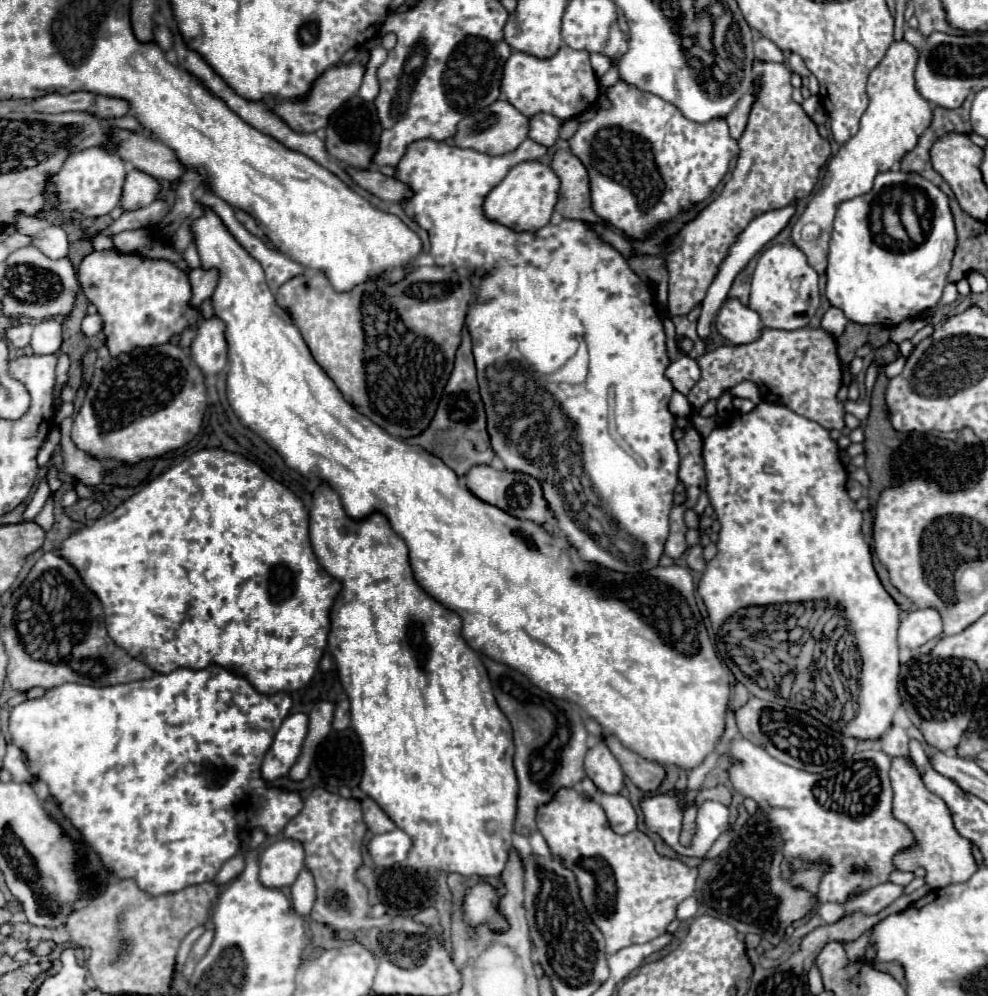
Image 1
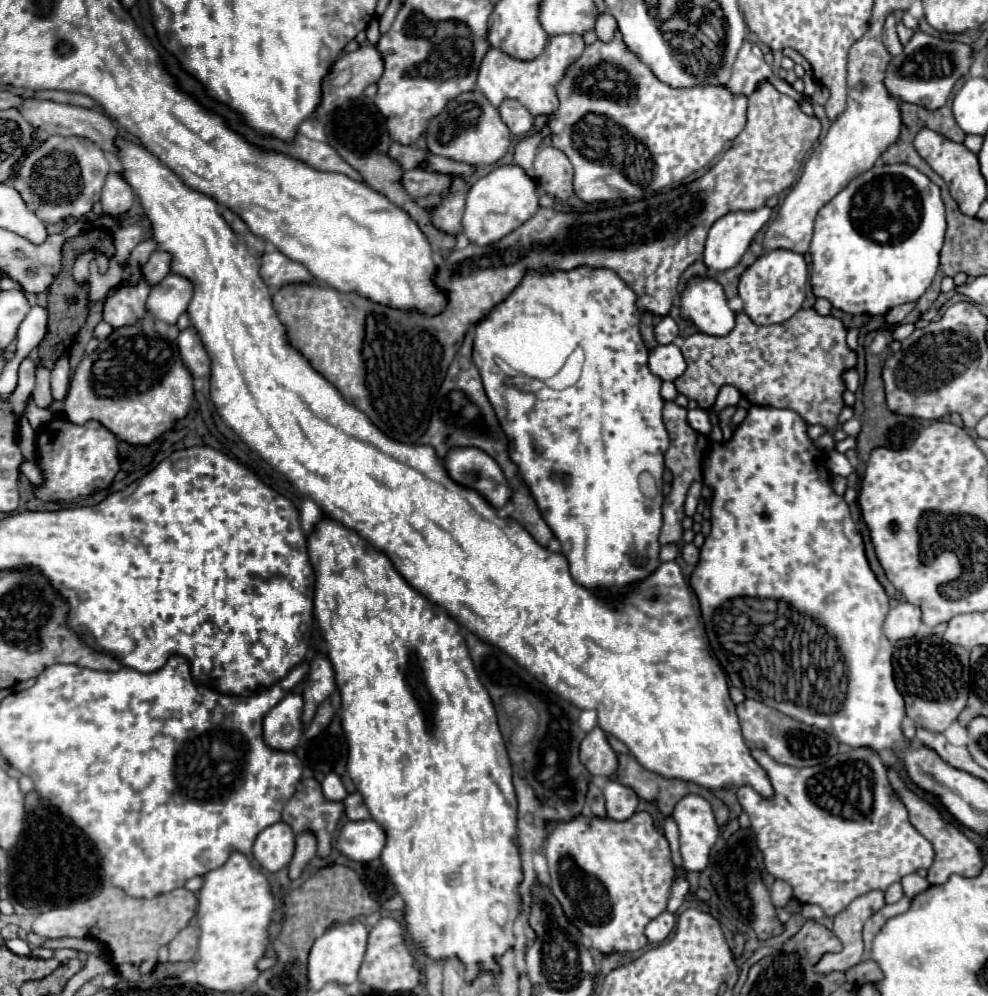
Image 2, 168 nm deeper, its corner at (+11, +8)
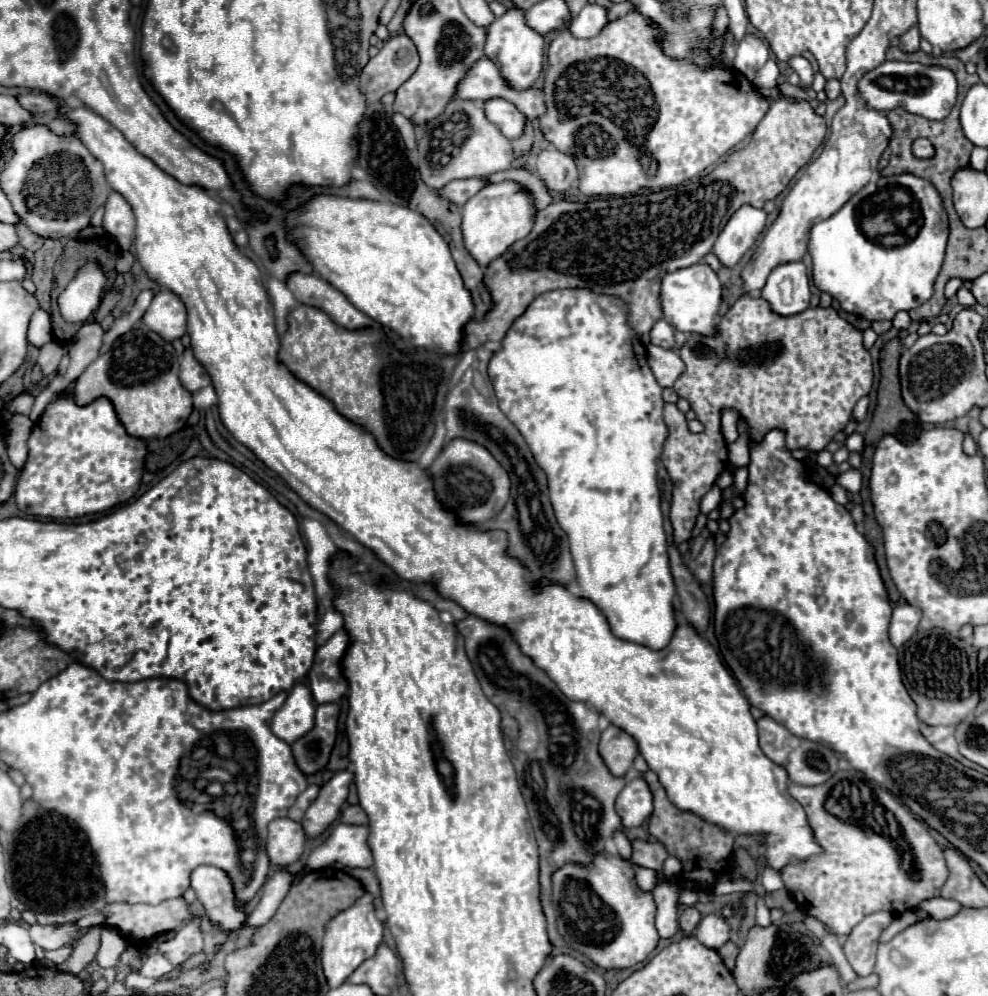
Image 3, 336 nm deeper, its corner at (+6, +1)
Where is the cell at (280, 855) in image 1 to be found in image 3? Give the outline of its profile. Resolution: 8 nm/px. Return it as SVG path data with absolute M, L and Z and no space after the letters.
M279 817L269 823L269 839L267 839L267 855L273 865L287 867L297 861L303 853L305 831L301 823Z

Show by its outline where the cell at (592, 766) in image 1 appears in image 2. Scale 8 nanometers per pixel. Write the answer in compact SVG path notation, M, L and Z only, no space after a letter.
M598 726L586 734L586 738L580 744L580 762L586 766L586 770L592 776L614 776L618 768L616 752L606 742L604 730Z

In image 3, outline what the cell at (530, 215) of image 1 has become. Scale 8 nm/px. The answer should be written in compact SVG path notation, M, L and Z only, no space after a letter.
M503 181L503 183L491 183L483 187L477 195L473 195L463 205L463 223L461 233L465 241L465 249L471 253L471 257L481 265L489 265L489 261L497 259L509 245L513 245L517 239L527 237L533 229L535 221L535 205L529 197L529 193L517 185L515 181Z

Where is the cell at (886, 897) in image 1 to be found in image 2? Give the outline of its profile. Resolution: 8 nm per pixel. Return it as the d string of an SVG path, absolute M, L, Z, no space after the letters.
M870 890L868 894L862 894L854 902L850 902L836 918L834 918L834 934L842 940L842 950L824 954L824 958L818 962L820 974L830 974L834 970L848 970L850 966L856 966L862 962L862 926L864 922L878 912L884 906L884 892L882 890Z

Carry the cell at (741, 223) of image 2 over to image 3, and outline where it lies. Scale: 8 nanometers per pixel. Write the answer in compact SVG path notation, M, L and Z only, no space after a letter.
M751 205L739 207L713 245L713 251L719 261L725 267L737 265L737 261L745 255L745 251L755 243L755 239L763 231L765 221L767 213L763 209Z

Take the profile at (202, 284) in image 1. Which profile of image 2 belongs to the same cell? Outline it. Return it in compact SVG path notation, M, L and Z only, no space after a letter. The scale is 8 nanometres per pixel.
M170 272L162 282L152 288L146 306L152 318L176 324L178 316L188 308L190 300L192 282L188 282L188 278L180 278L180 274Z

